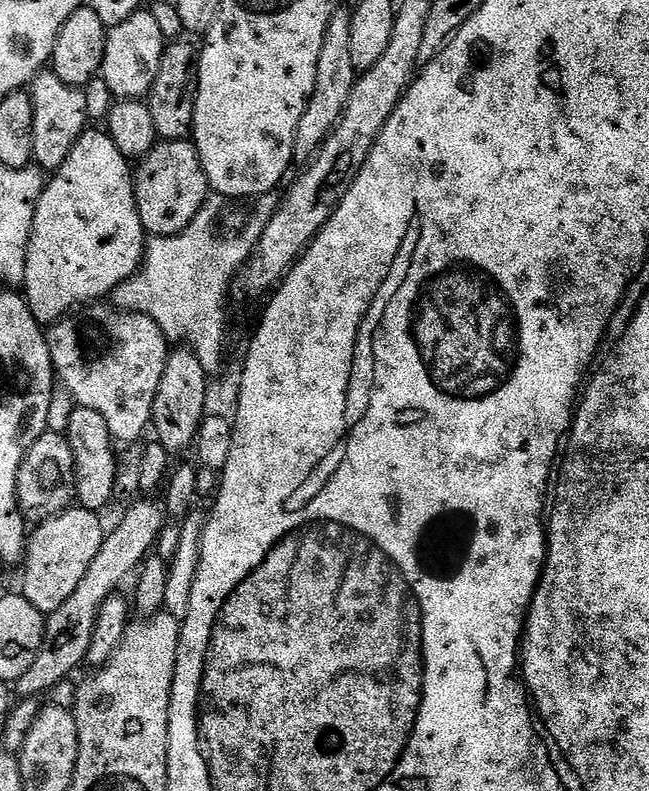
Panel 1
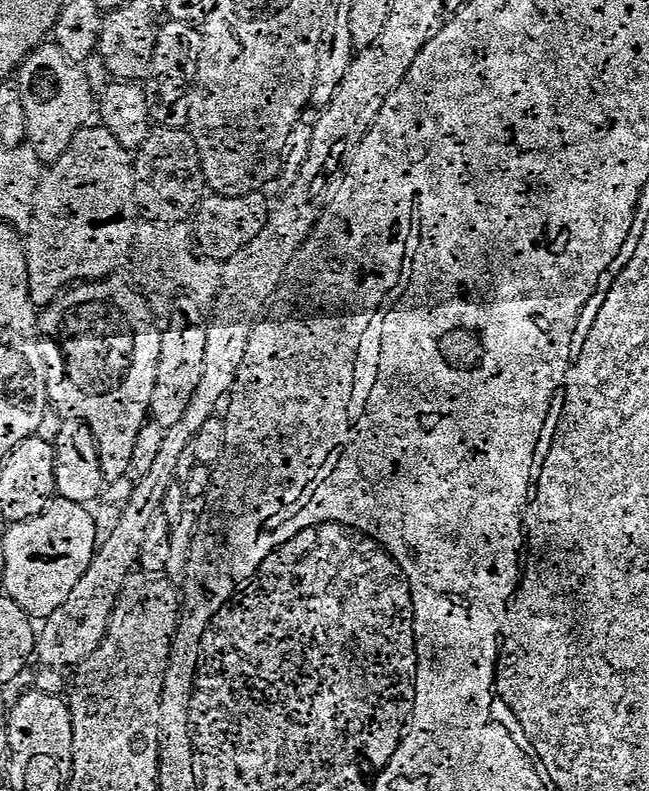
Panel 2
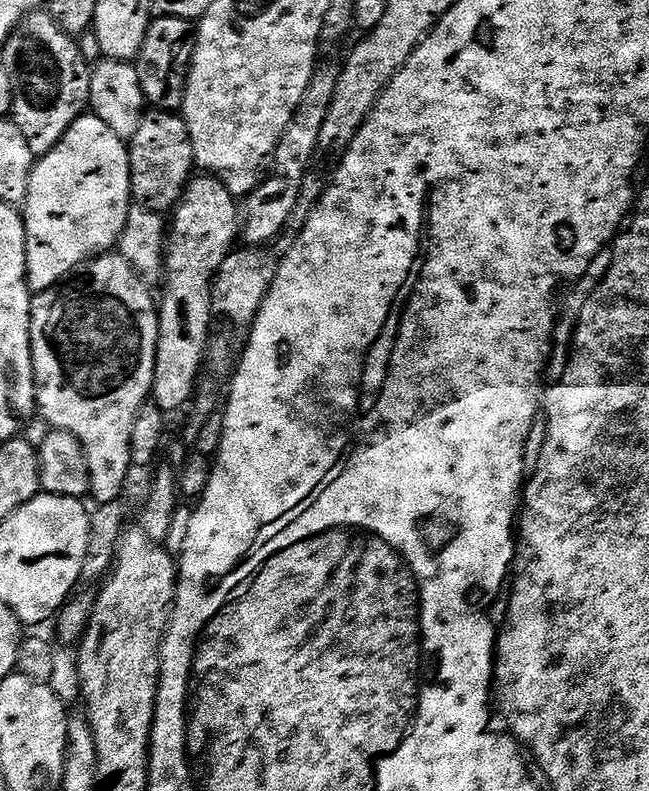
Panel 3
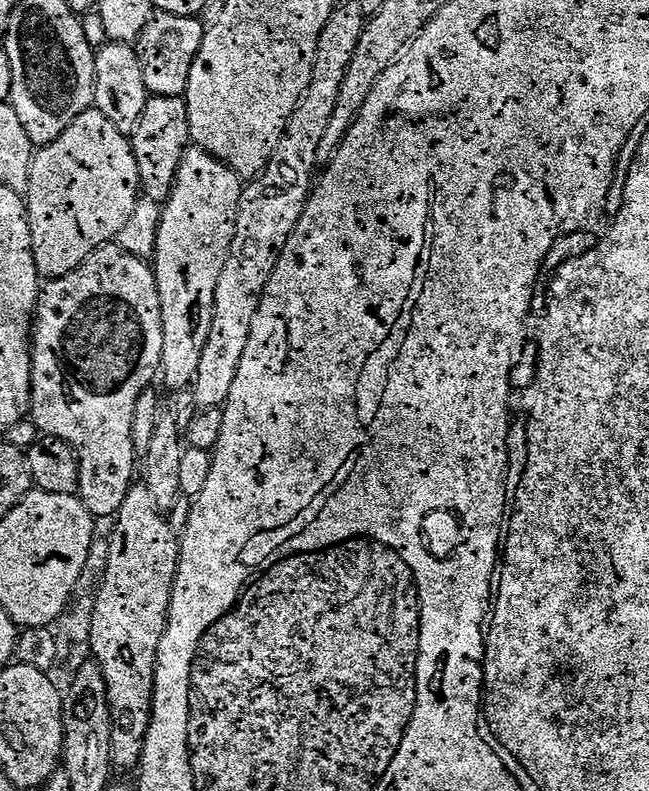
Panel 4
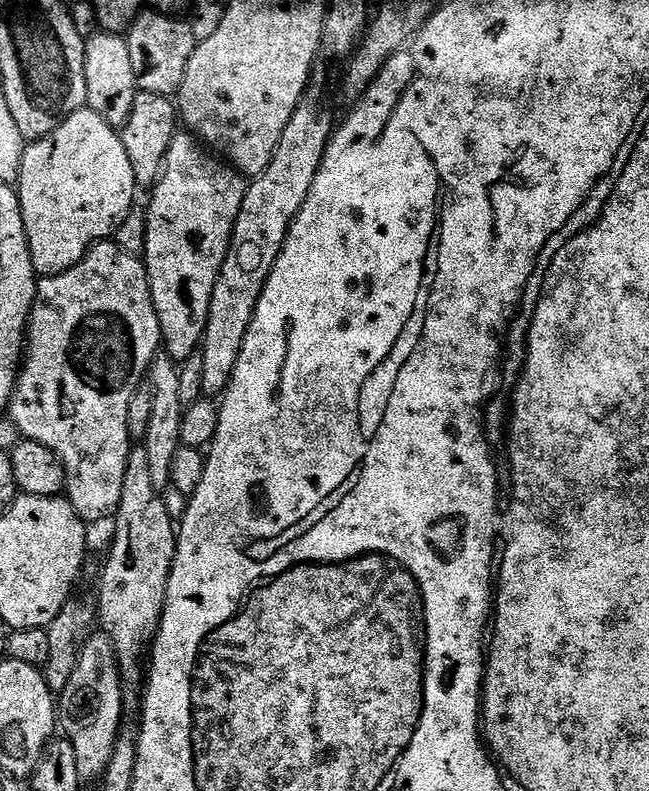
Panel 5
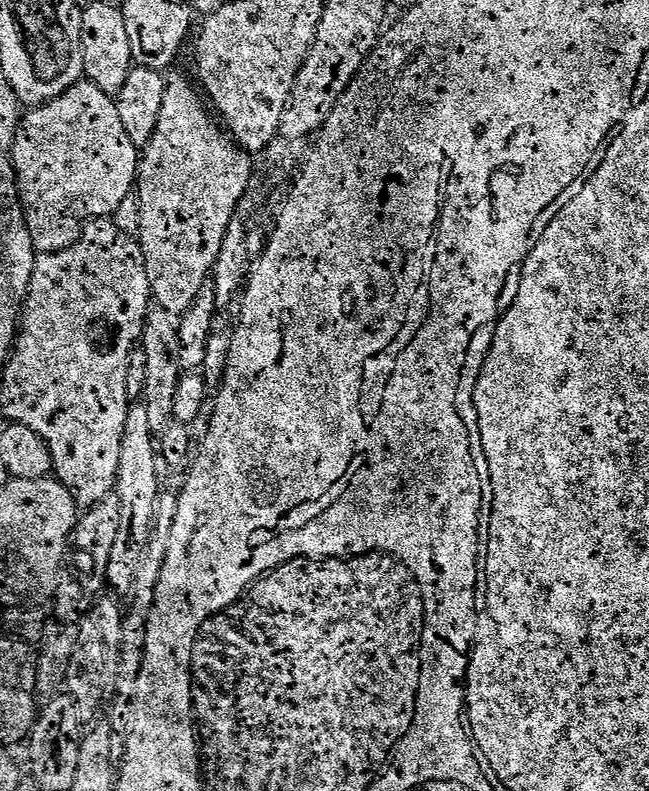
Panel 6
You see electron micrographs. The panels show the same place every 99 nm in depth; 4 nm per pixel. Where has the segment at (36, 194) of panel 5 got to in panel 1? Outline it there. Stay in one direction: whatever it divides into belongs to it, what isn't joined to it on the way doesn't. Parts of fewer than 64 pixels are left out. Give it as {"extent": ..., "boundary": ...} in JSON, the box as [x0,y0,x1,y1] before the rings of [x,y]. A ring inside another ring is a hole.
{"extent":[22,131,146,326],"boundary":[[[85,131],[83,136],[78,138],[78,142],[74,146],[74,150],[70,150],[70,154],[66,158],[66,162],[45,183],[44,192],[40,195],[40,200],[36,204],[36,213],[34,214],[34,226],[32,227],[32,237],[28,243],[28,257],[26,258],[26,270],[24,271],[24,282],[22,285],[23,295],[28,302],[29,310],[34,314],[34,318],[41,326],[49,326],[56,319],[67,317],[73,311],[75,304],[79,306],[88,306],[93,302],[103,301],[105,298],[111,297],[112,291],[122,282],[126,282],[130,277],[136,274],[136,271],[144,263],[144,254],[146,251],[146,233],[140,215],[138,214],[138,206],[136,205],[136,186],[134,183],[134,172],[130,167],[130,160],[119,152],[118,147],[108,136],[107,131],[92,132]]]}

